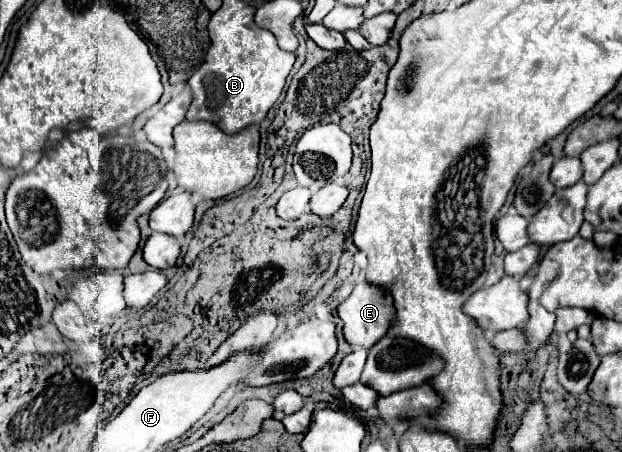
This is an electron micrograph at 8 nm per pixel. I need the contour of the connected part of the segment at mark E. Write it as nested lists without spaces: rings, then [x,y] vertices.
[[[364,281],[356,283],[352,295],[338,305],[338,315],[344,321],[344,337],[350,347],[370,349],[390,329],[392,313],[390,295]]]

